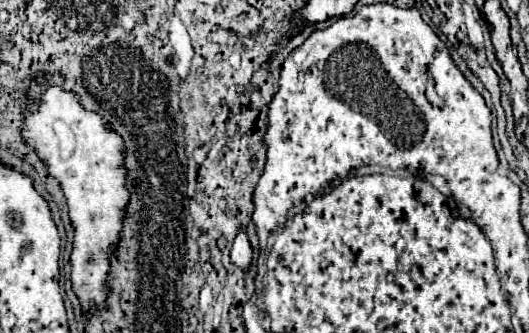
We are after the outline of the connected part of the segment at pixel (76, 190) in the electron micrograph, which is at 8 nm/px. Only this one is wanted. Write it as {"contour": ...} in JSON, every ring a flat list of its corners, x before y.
{"contour":[[61,75,49,79,45,91,31,85,29,97,41,101,35,111,25,113,23,139,45,161,47,171,61,183,69,205,69,217,75,227,73,253,71,253,71,281,73,291,83,303,83,311,91,305,103,303,107,297,107,271,109,251,117,245,129,191,125,189,127,171,123,169,123,141,117,133,103,127,97,113,85,111,75,93,63,91]]}

